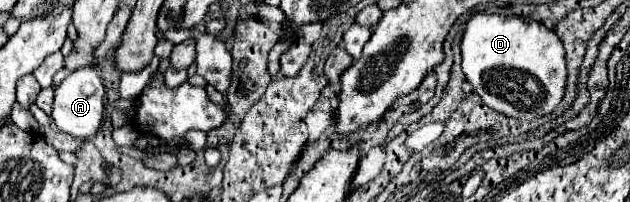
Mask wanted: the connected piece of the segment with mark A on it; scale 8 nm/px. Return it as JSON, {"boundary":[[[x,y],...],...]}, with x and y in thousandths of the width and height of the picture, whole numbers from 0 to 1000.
{"boundary":[[[151,327],[144,337],[125,337],[113,356],[90,436],[87,436],[87,505],[84,505],[84,594],[94,624],[94,644],[122,673],[122,683],[144,683],[154,663],[160,584],[163,584],[163,475],[167,426],[157,386],[157,356]]]}

